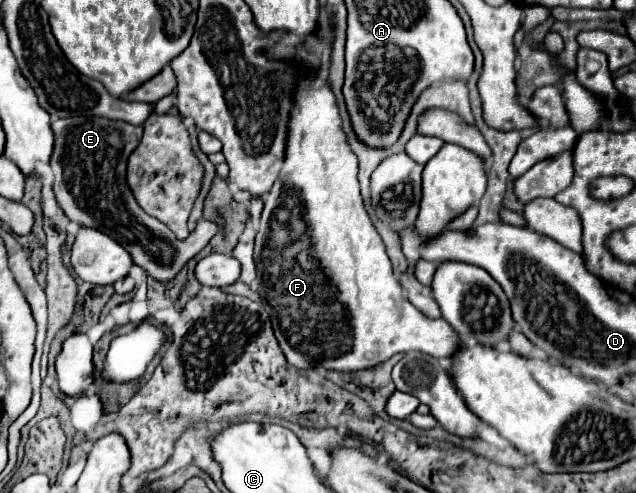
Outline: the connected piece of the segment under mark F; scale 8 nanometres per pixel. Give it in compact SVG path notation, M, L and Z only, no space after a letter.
M308 76L296 90L296 108L288 124L286 160L280 170L278 196L264 200L260 230L254 242L258 292L270 314L276 338L288 362L296 368L316 364L326 370L354 372L376 366L398 352L424 352L434 358L452 358L460 350L460 338L442 318L430 320L404 296L394 278L382 238L370 222L358 186L358 160L346 144L342 120L326 76Z

